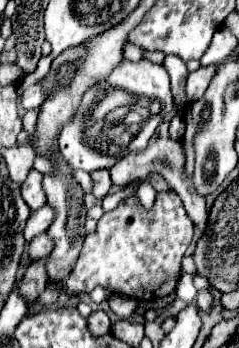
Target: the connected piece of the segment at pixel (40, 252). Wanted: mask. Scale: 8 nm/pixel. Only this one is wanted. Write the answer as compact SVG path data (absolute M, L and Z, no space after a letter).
M47 231L39 233L31 243L29 243L29 255L31 259L41 259L53 251L53 239L49 237Z

